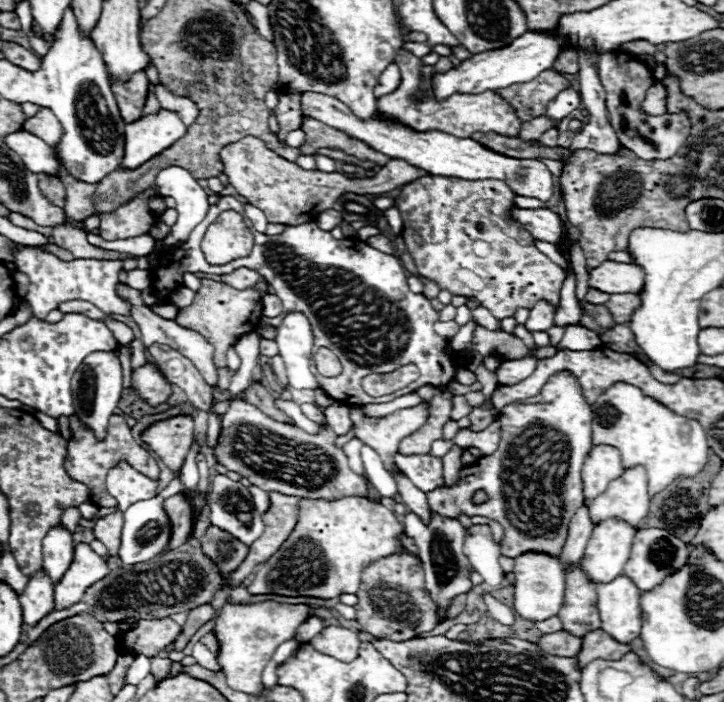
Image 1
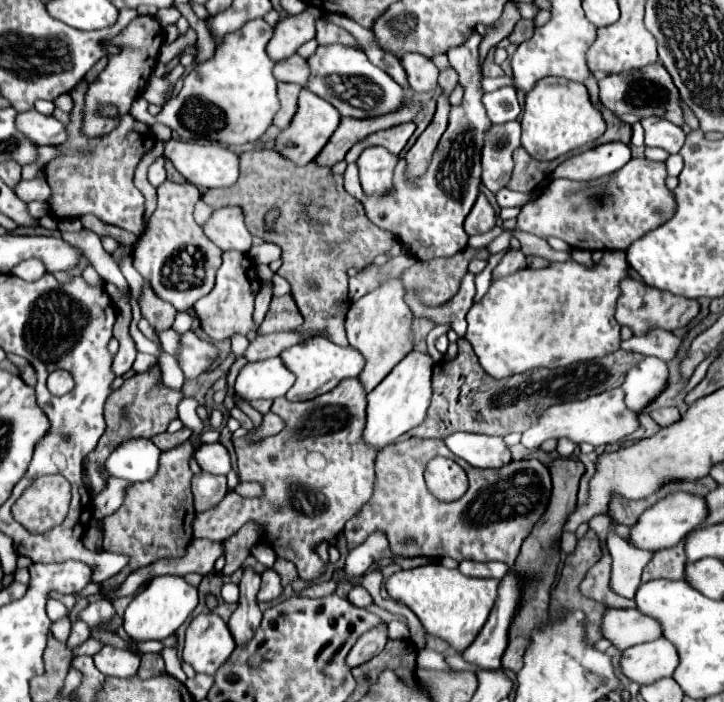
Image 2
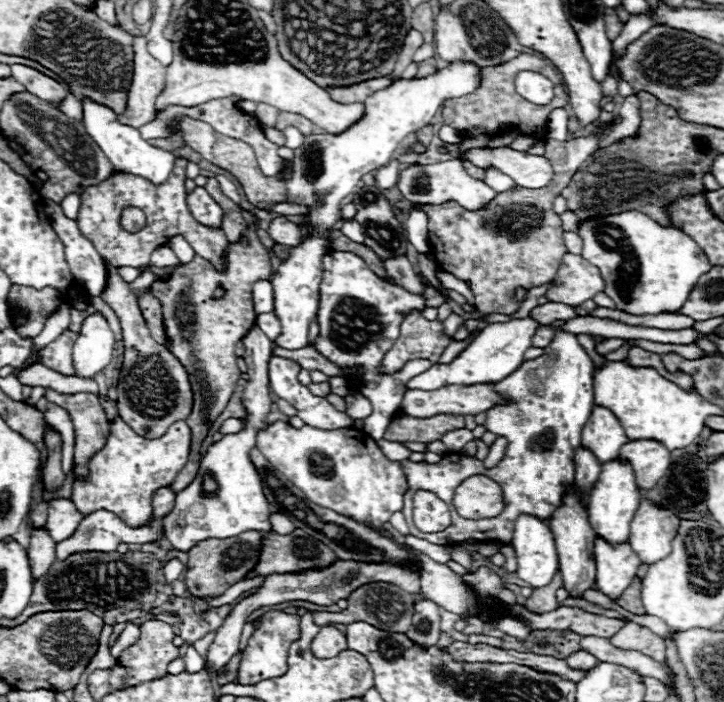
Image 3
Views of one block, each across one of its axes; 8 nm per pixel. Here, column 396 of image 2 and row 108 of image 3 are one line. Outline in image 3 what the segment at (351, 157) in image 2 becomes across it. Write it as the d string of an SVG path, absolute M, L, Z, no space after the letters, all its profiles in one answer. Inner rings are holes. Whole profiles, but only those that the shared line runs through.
M134 38L134 76L128 90L126 110L118 114L122 124L140 128L154 120L154 98L164 86L164 66L146 50L146 38Z

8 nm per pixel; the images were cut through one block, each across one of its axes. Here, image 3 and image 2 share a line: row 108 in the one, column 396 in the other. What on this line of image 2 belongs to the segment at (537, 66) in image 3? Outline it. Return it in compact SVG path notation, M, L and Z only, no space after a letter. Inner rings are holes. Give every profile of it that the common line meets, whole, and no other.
M408 438L390 444L376 456L374 494L368 504L346 522L344 536L352 550L372 532L386 530L390 548L398 556L426 556L432 560L450 556L458 562L500 560L514 566L524 538L548 506L550 490L550 472L536 458L510 462L498 470L482 470L454 456L442 440ZM434 456L448 456L466 470L470 488L464 498L456 502L440 502L426 490L424 468L428 458Z

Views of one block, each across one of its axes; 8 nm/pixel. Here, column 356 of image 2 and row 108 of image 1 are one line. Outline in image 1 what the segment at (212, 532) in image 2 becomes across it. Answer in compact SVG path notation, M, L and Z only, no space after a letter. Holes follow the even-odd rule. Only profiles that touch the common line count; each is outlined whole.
M400 50L398 52L398 68L402 74L402 82L394 94L386 94L386 98L378 98L378 112L400 120L402 124L428 132L428 130L440 130L458 138L470 138L472 132L496 132L502 136L518 136L522 120L514 114L514 110L494 92L484 94L454 94L452 98L444 102L436 102L432 88L430 88L431 77L437 72L446 72L454 66L448 57L440 57L438 62L432 66L424 66L420 58L414 54Z

